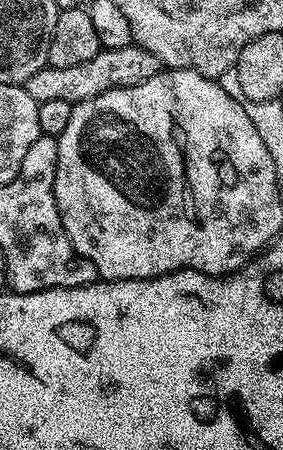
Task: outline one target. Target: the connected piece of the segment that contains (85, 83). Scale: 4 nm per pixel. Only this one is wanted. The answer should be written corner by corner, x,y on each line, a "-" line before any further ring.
133,42
125,48
103,49
98,54
94,54
94,58
90,58
90,62
81,62
79,66
62,66
61,68
46,66
42,70
38,70
38,74
30,74
26,87
30,98
34,98
37,104
50,102
53,98
62,98
62,102
70,102
74,105
82,103
83,100
94,98
98,94
106,94
115,88
129,88
138,82
146,82
146,78
154,78
154,74
158,74
161,70
160,59
152,54
150,50
146,50

